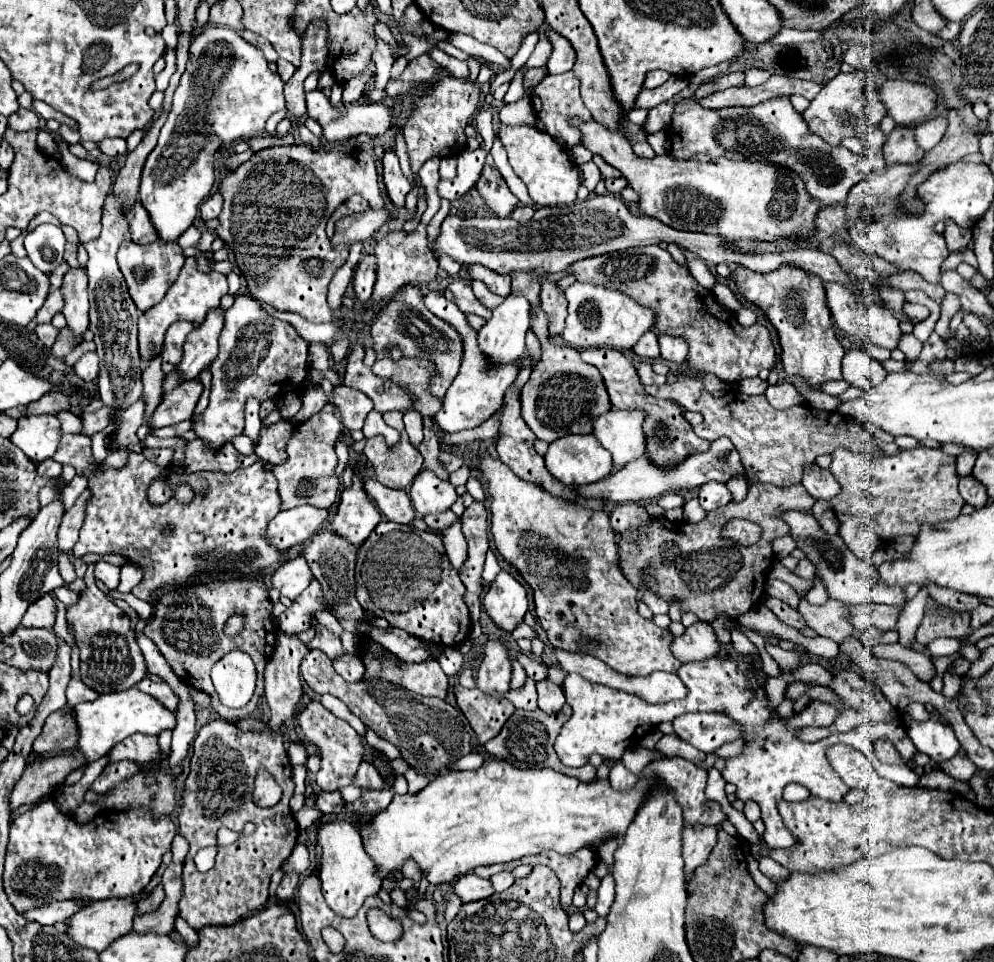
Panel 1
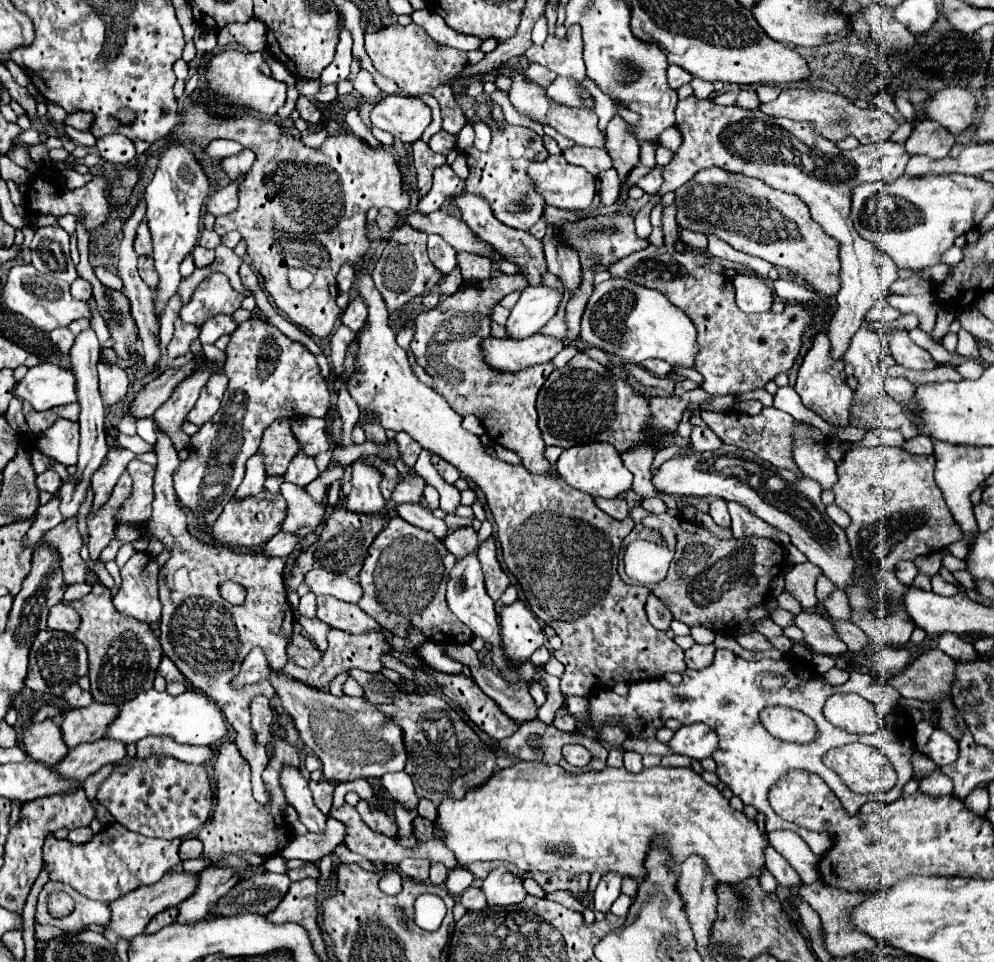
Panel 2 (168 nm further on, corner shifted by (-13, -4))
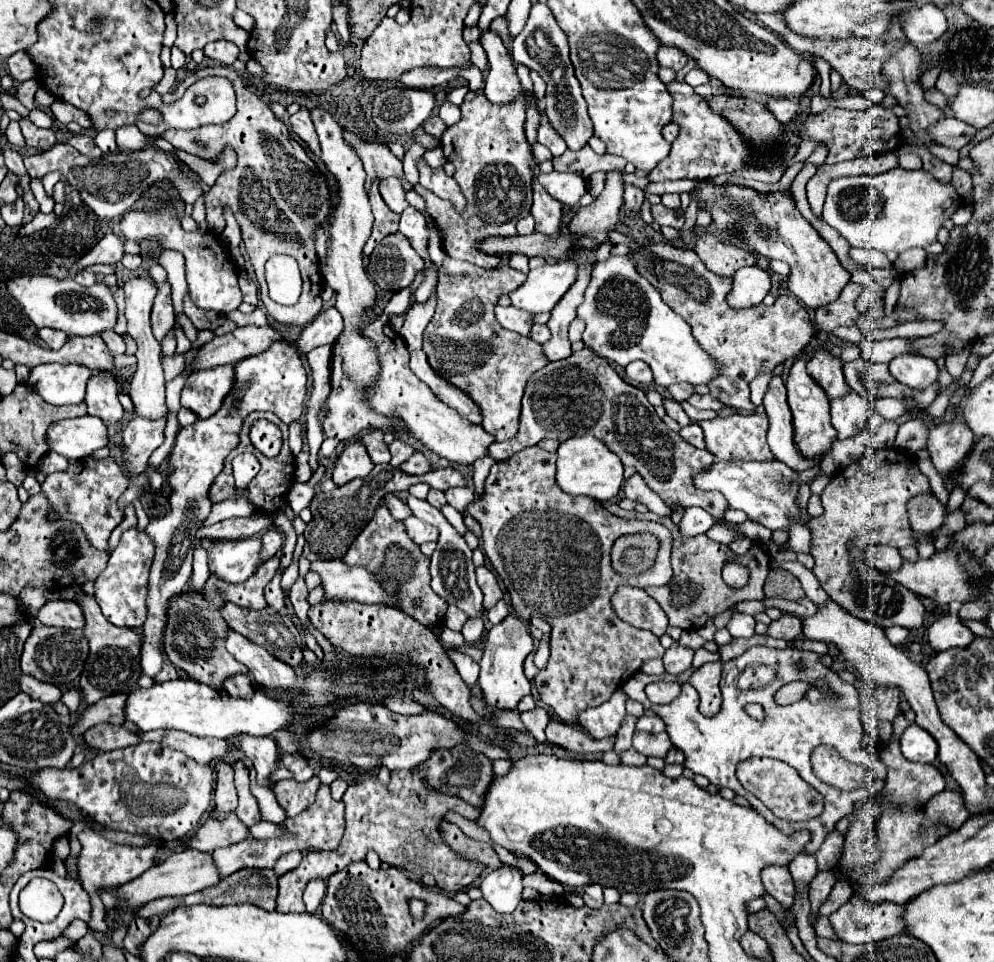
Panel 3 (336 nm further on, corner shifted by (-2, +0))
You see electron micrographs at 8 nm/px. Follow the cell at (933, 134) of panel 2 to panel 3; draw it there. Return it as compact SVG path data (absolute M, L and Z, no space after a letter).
M941 119L937 121L935 125L931 125L927 129L929 137L937 143L937 145L945 145L945 147L951 147L951 149L961 149L963 145L969 143L969 137L975 133L977 129L963 123L963 121L957 121L957 119Z

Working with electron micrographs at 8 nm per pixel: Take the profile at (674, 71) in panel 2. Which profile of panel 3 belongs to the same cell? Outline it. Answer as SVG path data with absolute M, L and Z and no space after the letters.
M663 45L657 51L657 61L659 61L661 67L669 67L673 71L679 71L679 69L683 69L683 65L687 65L689 59L687 59L687 55L683 51Z

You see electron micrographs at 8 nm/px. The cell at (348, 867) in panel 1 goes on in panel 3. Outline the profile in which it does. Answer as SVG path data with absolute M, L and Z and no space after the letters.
M239 735L233 739L233 745L255 765L257 783L261 787L273 789L275 783L269 779L269 773L281 767L281 755L277 755L277 743L271 737Z

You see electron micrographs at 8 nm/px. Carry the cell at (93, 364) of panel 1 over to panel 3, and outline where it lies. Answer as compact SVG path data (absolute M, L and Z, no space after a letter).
M97 371L87 385L87 413L101 417L105 423L115 423L123 417L123 407L119 403L119 383L113 373Z

